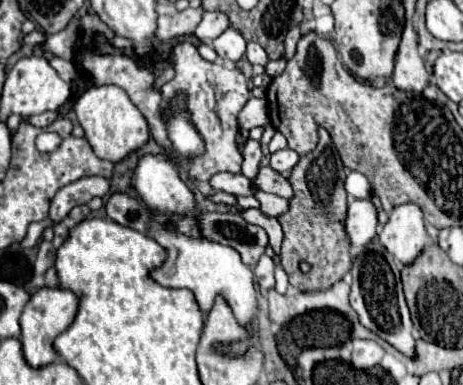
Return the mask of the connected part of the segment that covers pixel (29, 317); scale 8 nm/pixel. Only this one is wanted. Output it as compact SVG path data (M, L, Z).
M41 287L31 301L25 305L19 325L21 325L21 347L23 347L23 357L29 367L39 369L49 363L55 363L59 355L53 351L53 339L73 323L77 315L77 297L71 291L61 291L59 287L47 289Z

